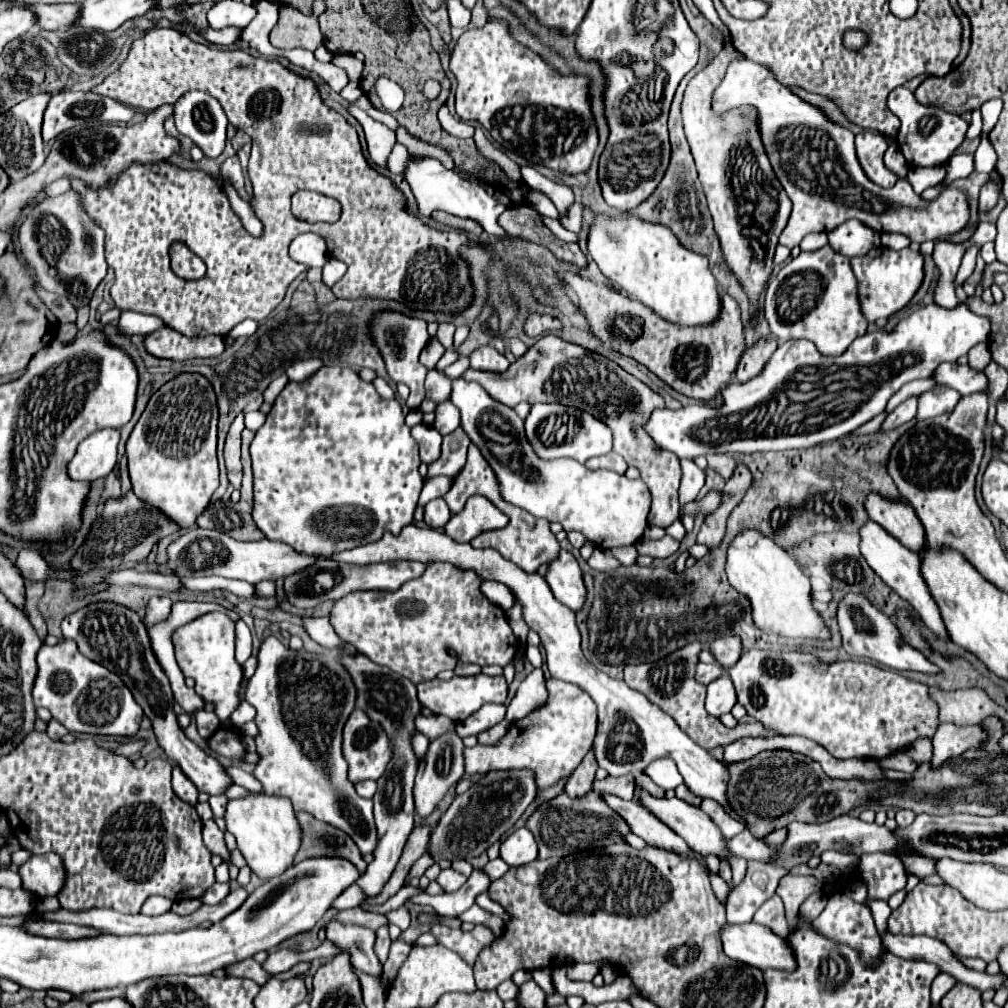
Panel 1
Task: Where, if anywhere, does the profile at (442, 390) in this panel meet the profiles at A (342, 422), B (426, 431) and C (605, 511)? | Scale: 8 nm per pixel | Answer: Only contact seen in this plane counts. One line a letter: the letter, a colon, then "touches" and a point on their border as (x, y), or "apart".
A: apart
B: apart
C: touches (451, 389)

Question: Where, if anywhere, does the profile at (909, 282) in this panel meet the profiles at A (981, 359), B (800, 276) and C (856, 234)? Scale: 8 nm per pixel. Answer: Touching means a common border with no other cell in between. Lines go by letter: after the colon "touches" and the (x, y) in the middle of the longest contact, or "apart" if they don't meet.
A: apart
B: touches (858, 292)
C: touches (865, 252)

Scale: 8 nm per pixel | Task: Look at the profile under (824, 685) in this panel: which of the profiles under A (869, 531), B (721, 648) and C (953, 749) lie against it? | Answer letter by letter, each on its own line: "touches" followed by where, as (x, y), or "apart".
A: apart
B: touches (734, 663)
C: touches (935, 732)

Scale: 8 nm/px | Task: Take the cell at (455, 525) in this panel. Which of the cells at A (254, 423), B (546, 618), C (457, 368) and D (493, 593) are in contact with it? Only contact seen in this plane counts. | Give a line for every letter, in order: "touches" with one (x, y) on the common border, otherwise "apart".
A: apart
B: touches (453, 538)
C: apart
D: apart

